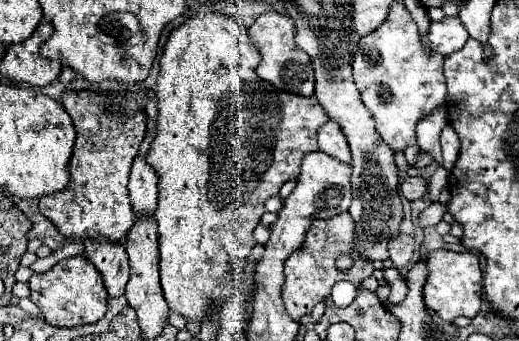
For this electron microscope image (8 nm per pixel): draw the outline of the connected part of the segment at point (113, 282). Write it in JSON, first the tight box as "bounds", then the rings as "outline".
{"bounds":[84,241,130,297],"outline":[[[84,241],[84,255],[100,269],[110,297],[124,295],[130,279],[130,265],[124,245],[108,241]]]}

